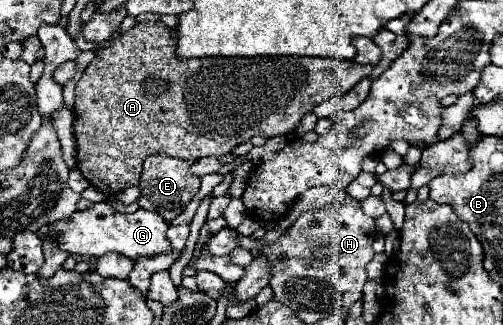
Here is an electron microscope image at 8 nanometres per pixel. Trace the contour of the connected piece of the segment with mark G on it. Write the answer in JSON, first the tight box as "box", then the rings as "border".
{"box":[37,201,171,259],"border":[[[107,201],[95,203],[91,209],[75,211],[71,217],[49,223],[47,233],[37,233],[41,239],[53,239],[53,243],[67,251],[73,257],[101,257],[109,251],[121,253],[129,259],[137,257],[153,257],[171,251],[171,243],[167,239],[169,225],[157,213],[149,213],[147,209],[139,209],[133,215],[117,213],[115,207]]]}

